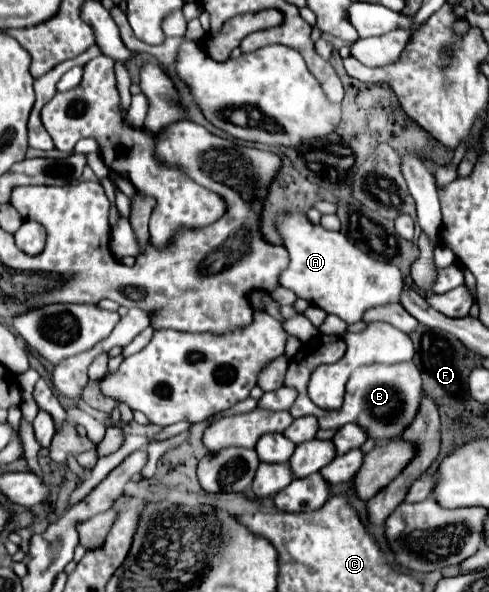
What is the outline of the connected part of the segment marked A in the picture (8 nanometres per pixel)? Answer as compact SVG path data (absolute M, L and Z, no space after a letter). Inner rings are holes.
M282 214L278 218L278 230L282 232L284 246L290 252L290 266L282 272L280 284L294 290L298 298L316 304L328 314L340 316L346 324L360 322L364 312L370 308L400 304L406 280L398 266L374 260L370 254L362 252L354 242L350 242L346 234L314 226L302 214ZM310 290L320 294L318 300L308 296Z

